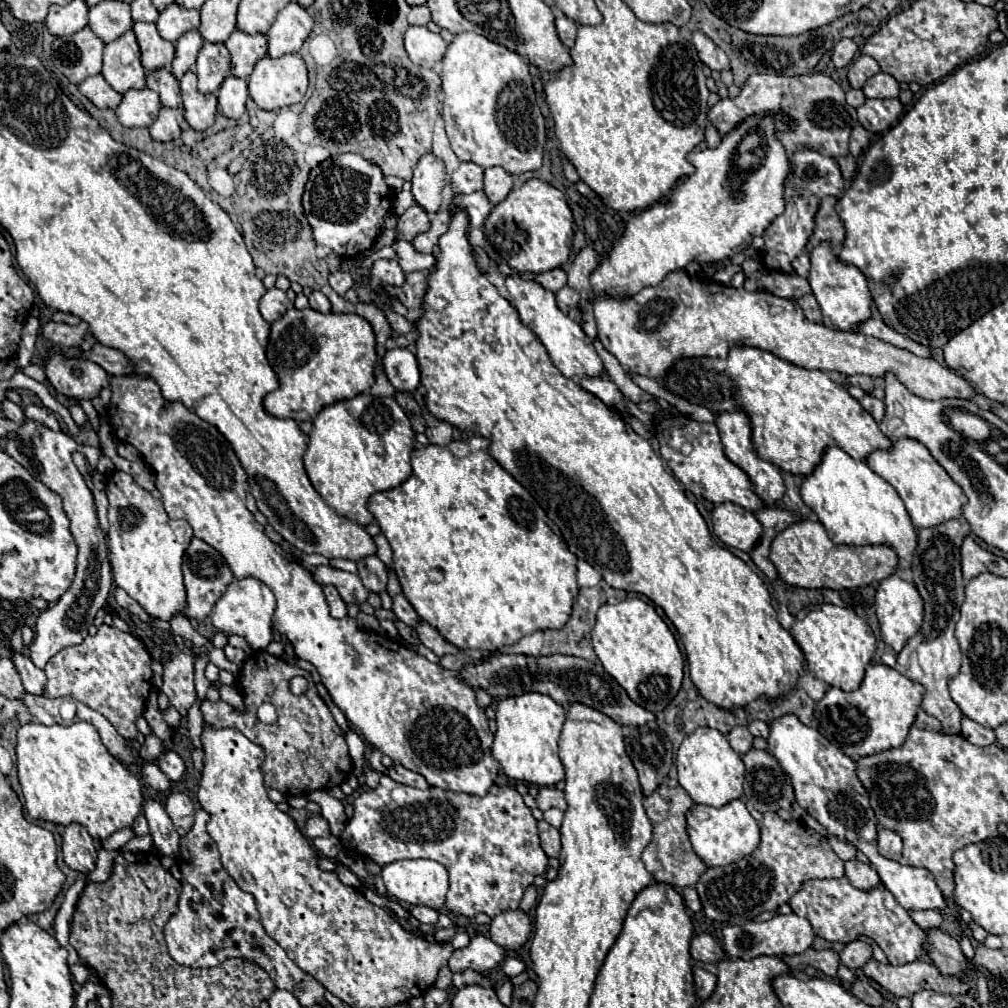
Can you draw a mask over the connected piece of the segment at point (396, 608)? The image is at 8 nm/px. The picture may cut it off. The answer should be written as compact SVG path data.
M403 593L393 597L393 613L397 615L397 619L401 619L409 627L415 627L419 623L419 617L417 617L415 609L411 607L411 603L405 599Z

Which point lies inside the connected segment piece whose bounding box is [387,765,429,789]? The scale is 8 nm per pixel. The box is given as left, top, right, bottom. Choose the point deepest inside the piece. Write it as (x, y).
(398, 773)

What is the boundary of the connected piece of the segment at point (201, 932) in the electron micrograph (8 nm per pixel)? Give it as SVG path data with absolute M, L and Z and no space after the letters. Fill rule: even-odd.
M199 809L195 813L195 823L191 831L181 837L177 865L181 871L183 891L179 895L177 911L165 925L165 941L169 955L187 967L215 967L229 957L239 957L263 967L277 989L285 989L297 997L301 1007L313 1007L323 1001L325 989L305 971L301 971L263 929L253 895L241 891L237 883L225 873L219 851L207 833L209 813ZM185 851L187 851L187 871L185 871Z

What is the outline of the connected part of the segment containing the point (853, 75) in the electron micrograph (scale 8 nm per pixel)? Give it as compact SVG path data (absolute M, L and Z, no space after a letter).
M861 55L861 57L849 67L847 79L849 79L851 87L861 89L861 87L865 85L865 81L867 81L871 75L875 75L875 73L879 73L879 65L877 65L877 61L875 61L873 57Z

